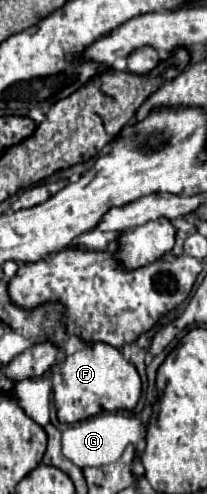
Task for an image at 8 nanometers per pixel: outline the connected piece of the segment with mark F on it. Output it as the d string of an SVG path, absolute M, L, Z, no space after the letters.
M93 343L73 355L67 355L61 365L53 369L51 381L61 423L85 421L101 411L133 409L141 397L141 379L135 365L129 363L119 349L107 343Z

